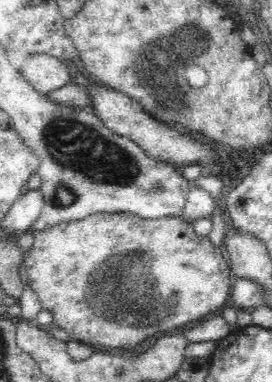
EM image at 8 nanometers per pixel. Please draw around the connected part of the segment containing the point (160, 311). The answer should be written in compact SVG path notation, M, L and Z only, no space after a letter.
M94 213L82 220L71 220L59 223L53 228L34 234L34 245L25 253L23 265L26 268L26 277L30 288L38 296L41 309L45 309L53 316L53 324L63 329L67 335L74 335L81 343L92 343L96 347L112 347L112 349L130 349L140 345L144 339L156 335L158 331L168 331L182 327L190 321L202 321L208 313L216 313L230 302L234 277L224 247L214 246L209 237L201 237L195 233L190 222L178 217L142 218L132 213Z

